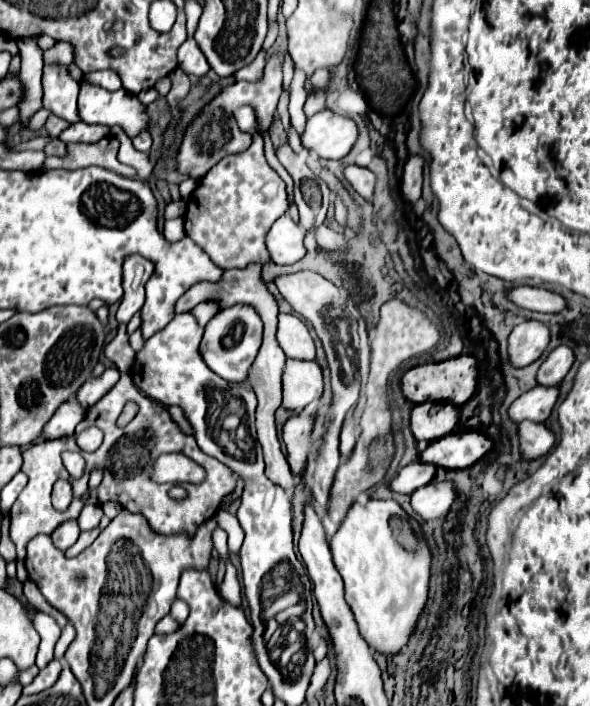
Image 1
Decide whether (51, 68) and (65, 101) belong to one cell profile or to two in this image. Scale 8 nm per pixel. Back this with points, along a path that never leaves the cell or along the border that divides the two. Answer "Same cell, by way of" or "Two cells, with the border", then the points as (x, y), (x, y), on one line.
Same cell, by way of (62, 96)

